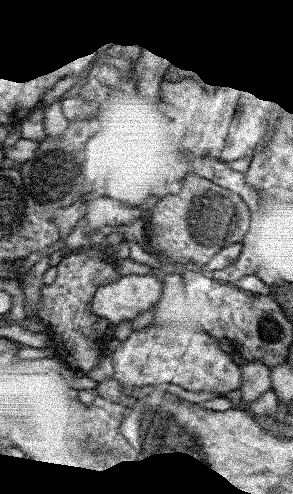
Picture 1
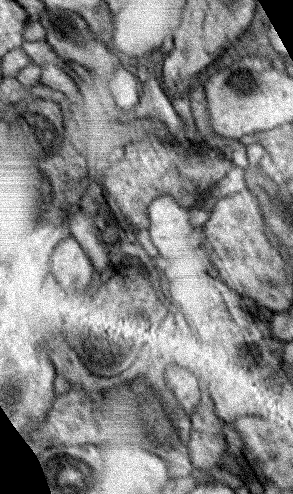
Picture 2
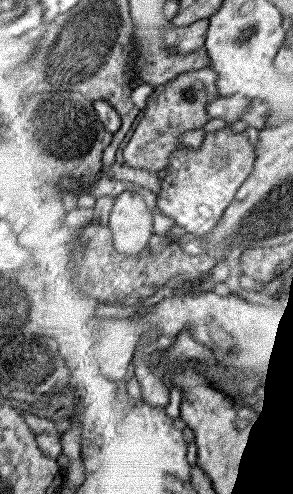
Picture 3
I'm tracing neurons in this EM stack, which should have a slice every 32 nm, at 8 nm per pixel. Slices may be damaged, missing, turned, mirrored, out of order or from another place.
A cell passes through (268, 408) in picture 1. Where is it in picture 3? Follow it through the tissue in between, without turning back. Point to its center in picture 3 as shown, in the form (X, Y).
(256, 114)

